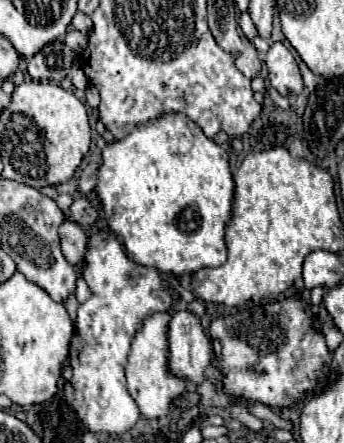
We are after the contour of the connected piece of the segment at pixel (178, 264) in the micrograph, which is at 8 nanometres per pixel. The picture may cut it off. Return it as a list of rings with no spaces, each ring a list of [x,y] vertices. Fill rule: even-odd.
[[[166,113],[148,123],[140,123],[128,137],[110,143],[102,151],[102,159],[96,193],[108,227],[116,237],[122,237],[126,253],[134,263],[176,277],[226,263],[226,227],[232,219],[236,185],[228,167],[226,149],[208,139],[194,121],[184,113]]]

